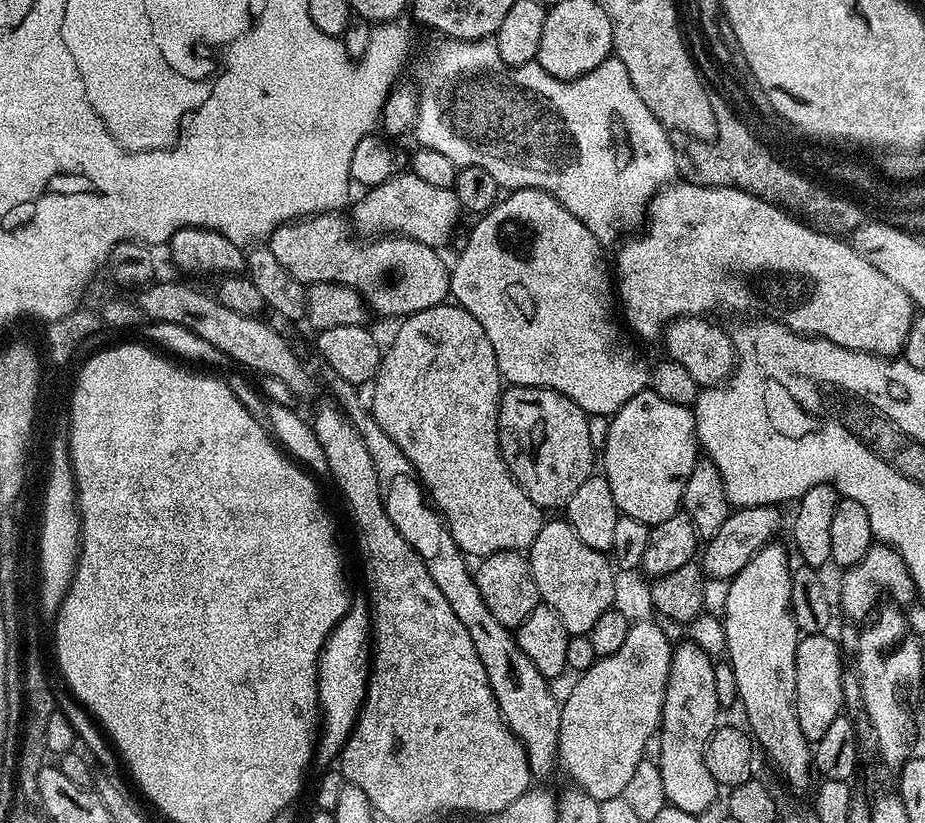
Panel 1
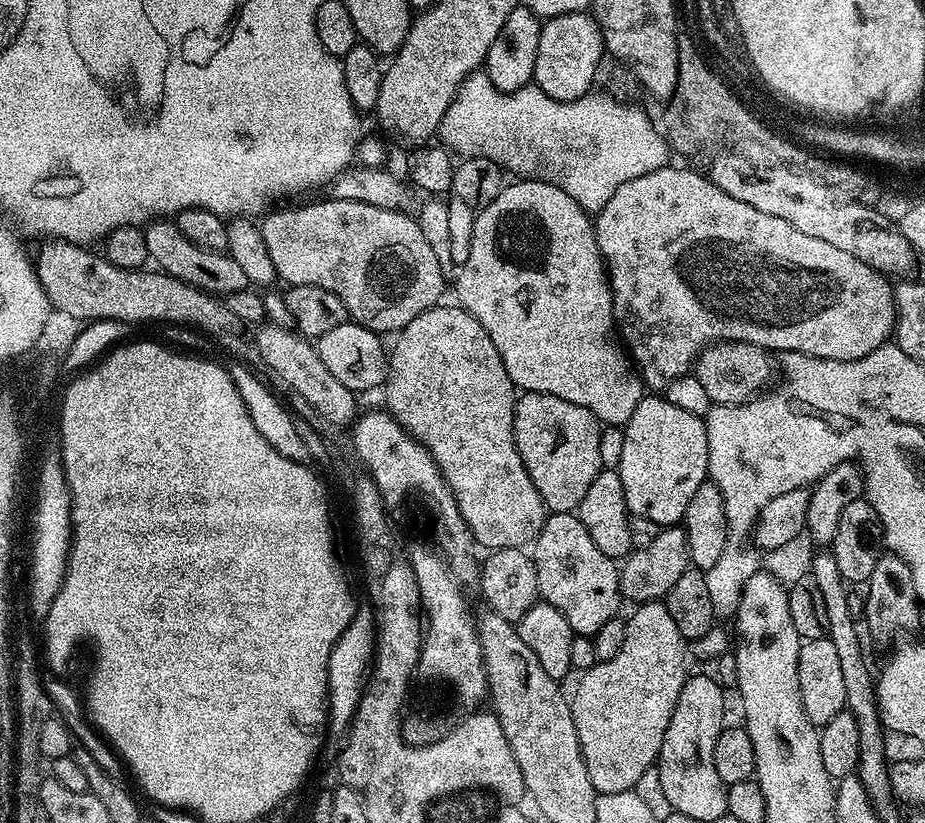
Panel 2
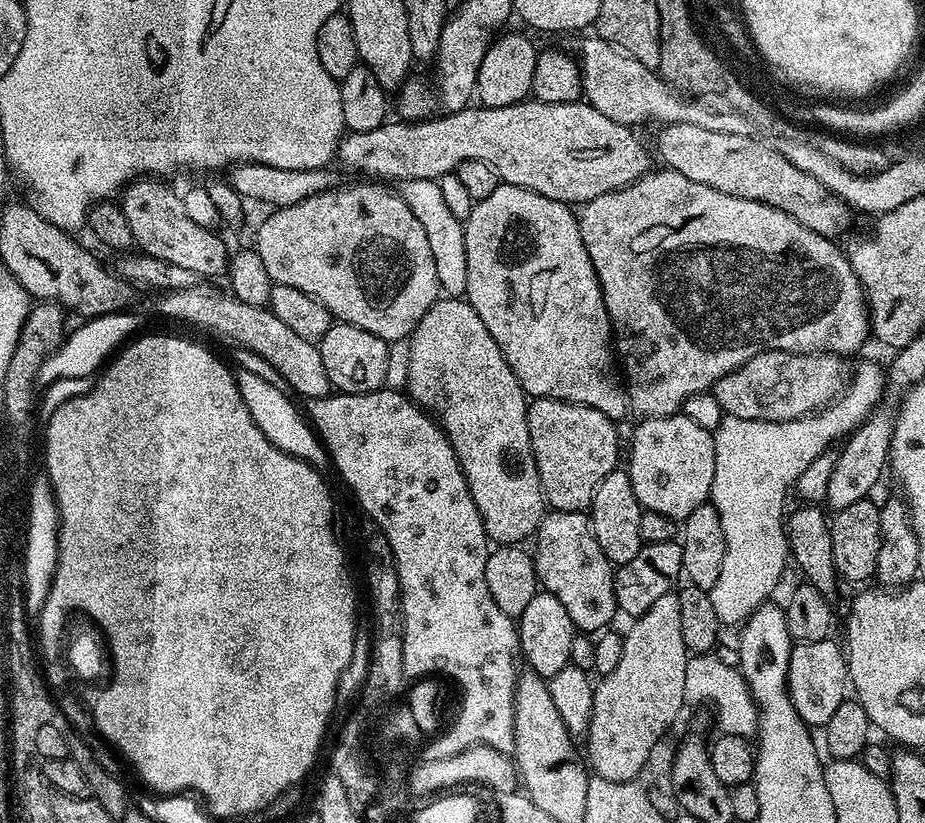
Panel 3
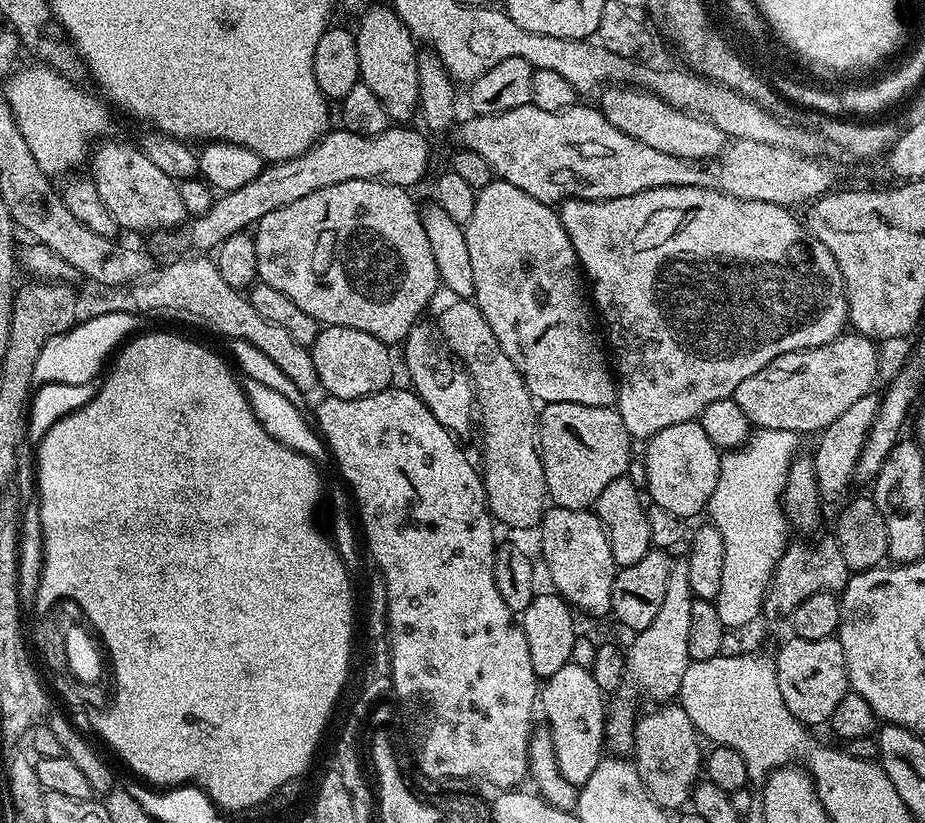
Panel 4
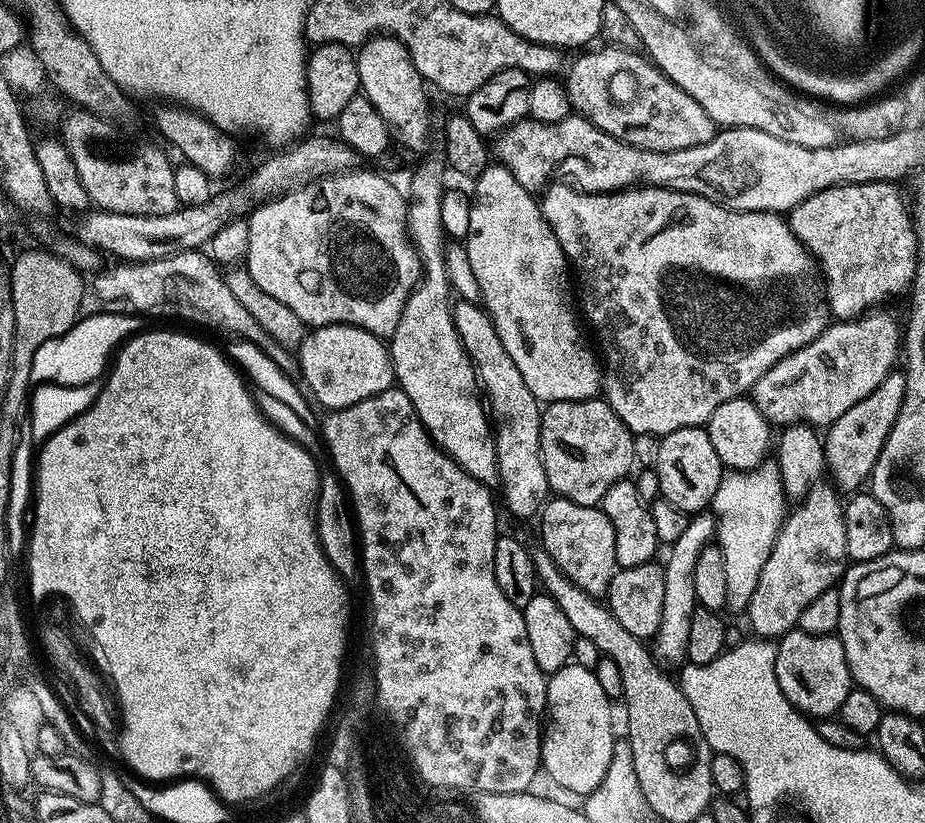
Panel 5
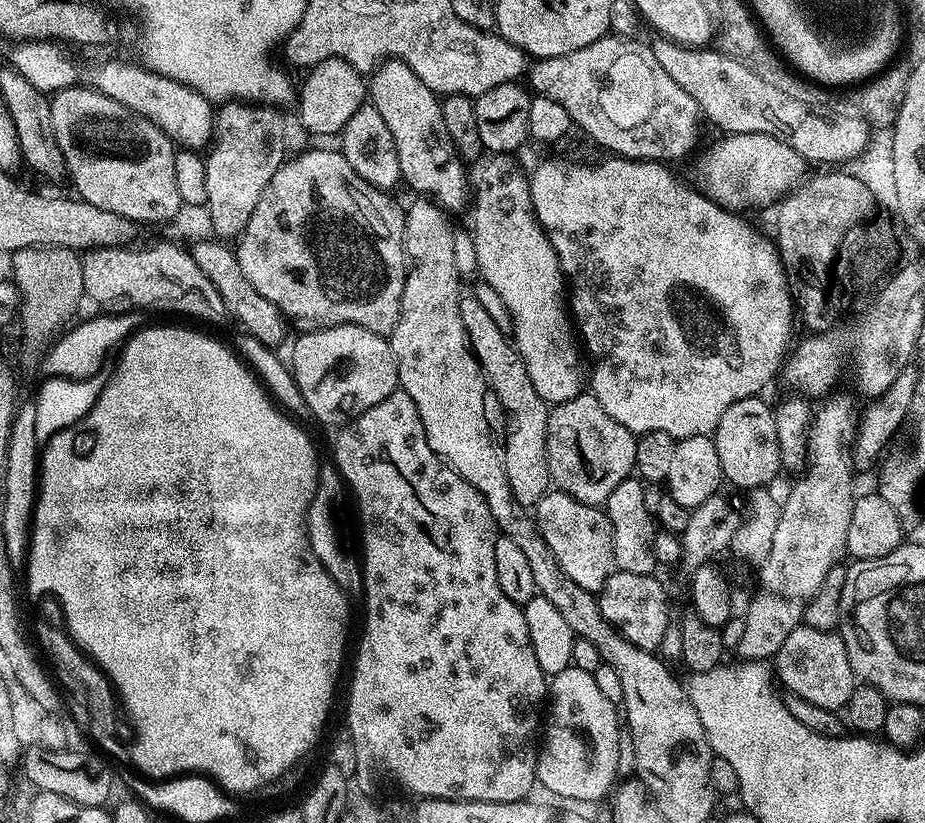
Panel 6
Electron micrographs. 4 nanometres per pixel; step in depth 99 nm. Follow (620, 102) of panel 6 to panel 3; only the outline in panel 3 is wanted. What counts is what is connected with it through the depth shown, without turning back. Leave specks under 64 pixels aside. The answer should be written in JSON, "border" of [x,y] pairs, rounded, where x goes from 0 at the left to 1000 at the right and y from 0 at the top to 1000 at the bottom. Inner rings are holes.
{"border":[[[720,151],[712,159],[714,190],[722,198],[719,200],[746,216],[746,221],[853,258],[871,279],[880,279],[885,287],[904,289],[917,272],[917,248],[884,221],[884,216],[876,216],[858,197],[852,197],[834,174],[816,170],[816,164],[776,163],[745,151]]]}

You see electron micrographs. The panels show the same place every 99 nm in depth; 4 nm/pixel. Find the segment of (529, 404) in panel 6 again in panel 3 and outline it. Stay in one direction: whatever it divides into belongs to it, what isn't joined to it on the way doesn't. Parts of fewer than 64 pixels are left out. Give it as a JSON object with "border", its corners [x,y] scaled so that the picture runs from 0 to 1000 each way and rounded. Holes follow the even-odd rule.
{"border":[[[476,362],[472,363],[470,369],[465,372],[465,377],[461,377],[461,382],[452,391],[452,396],[440,414],[439,422],[441,422],[440,480],[449,486],[455,496],[466,502],[474,512],[476,519],[479,520],[480,526],[483,527],[486,542],[497,563],[497,569],[502,572],[506,594],[512,605],[512,615],[517,615],[517,625],[523,631],[523,642],[528,646],[529,657],[535,659],[541,663],[558,663],[566,659],[562,656],[569,655],[570,651],[572,655],[579,643],[584,640],[584,633],[590,626],[590,609],[588,606],[588,595],[584,592],[584,577],[582,576],[582,566],[579,565],[579,558],[575,550],[575,538],[573,537],[573,522],[571,521],[571,492],[573,486],[566,471],[560,464],[560,459],[555,454],[554,446],[547,440],[538,416],[534,416],[530,401],[525,401],[521,386],[517,386],[512,372],[508,372],[505,363]]]}

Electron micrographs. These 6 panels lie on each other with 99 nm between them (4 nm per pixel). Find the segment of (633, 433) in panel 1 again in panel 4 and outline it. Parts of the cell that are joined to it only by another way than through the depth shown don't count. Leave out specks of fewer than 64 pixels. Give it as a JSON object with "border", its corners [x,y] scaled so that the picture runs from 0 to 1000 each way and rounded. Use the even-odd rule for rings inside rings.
{"border":[[[743,510],[733,518],[720,518],[720,522],[711,522],[699,531],[697,539],[701,539],[696,544],[699,606],[736,629],[752,627],[757,621],[760,623],[772,600],[772,591],[776,591],[779,555],[772,537],[763,532],[763,522],[759,522],[752,510]]]}

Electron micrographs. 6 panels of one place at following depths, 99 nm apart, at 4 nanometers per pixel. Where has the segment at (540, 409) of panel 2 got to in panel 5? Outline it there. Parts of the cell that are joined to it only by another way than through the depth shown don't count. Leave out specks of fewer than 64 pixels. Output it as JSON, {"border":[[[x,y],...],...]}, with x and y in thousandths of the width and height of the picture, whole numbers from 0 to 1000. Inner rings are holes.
{"border":[[[652,484],[599,486],[584,502],[584,550],[594,594],[629,615],[648,614],[655,595],[682,575],[686,537],[685,526]]]}

